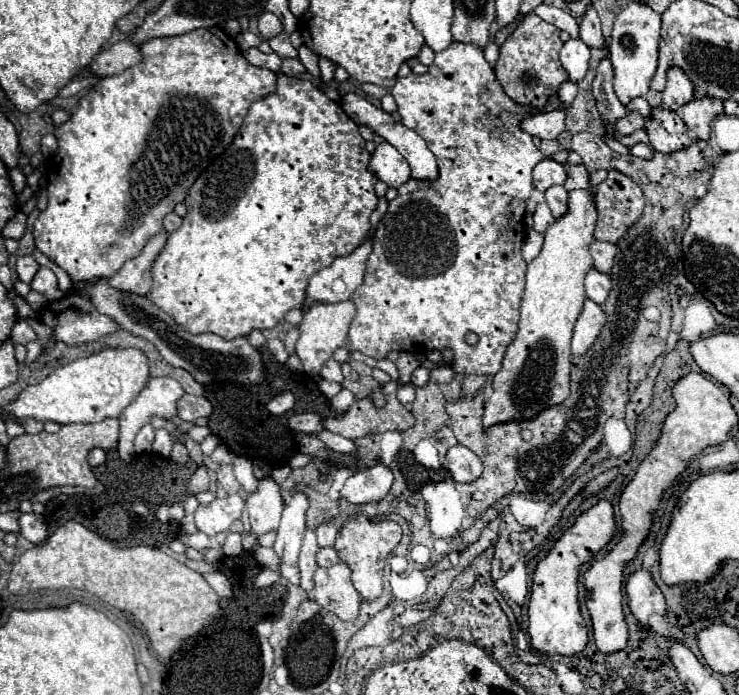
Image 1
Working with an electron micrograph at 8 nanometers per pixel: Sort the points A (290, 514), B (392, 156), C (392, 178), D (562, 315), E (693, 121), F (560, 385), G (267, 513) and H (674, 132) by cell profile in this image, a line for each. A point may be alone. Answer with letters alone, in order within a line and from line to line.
A
B C
D F
E
G
H

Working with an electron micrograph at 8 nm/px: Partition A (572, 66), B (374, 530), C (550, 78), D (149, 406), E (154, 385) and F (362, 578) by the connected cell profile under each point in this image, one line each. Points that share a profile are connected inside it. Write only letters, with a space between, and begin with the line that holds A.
A
B F
C
D E

